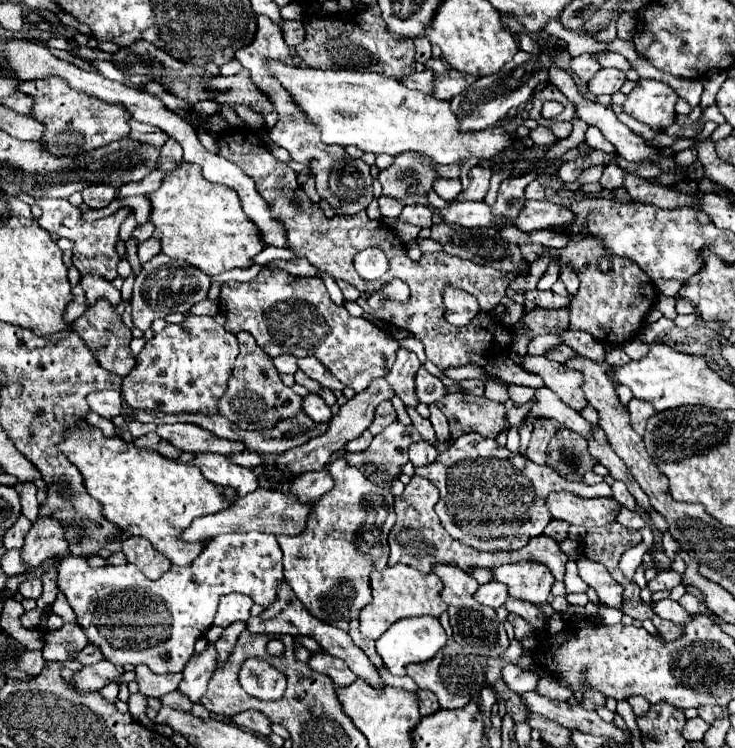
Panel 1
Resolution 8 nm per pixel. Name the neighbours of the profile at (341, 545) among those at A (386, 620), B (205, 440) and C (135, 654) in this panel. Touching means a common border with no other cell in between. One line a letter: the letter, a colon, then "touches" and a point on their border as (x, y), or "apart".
A: touches (370, 589)
B: apart
C: touches (282, 558)

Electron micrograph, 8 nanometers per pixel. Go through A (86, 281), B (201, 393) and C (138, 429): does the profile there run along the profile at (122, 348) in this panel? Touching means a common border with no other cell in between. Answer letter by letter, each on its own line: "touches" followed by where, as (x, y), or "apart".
A: touches (104, 299)
B: touches (133, 369)
C: apart

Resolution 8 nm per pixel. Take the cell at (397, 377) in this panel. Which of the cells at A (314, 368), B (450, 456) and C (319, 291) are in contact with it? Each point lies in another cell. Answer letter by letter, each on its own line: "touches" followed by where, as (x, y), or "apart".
A: apart
B: apart
C: touches (393, 363)

